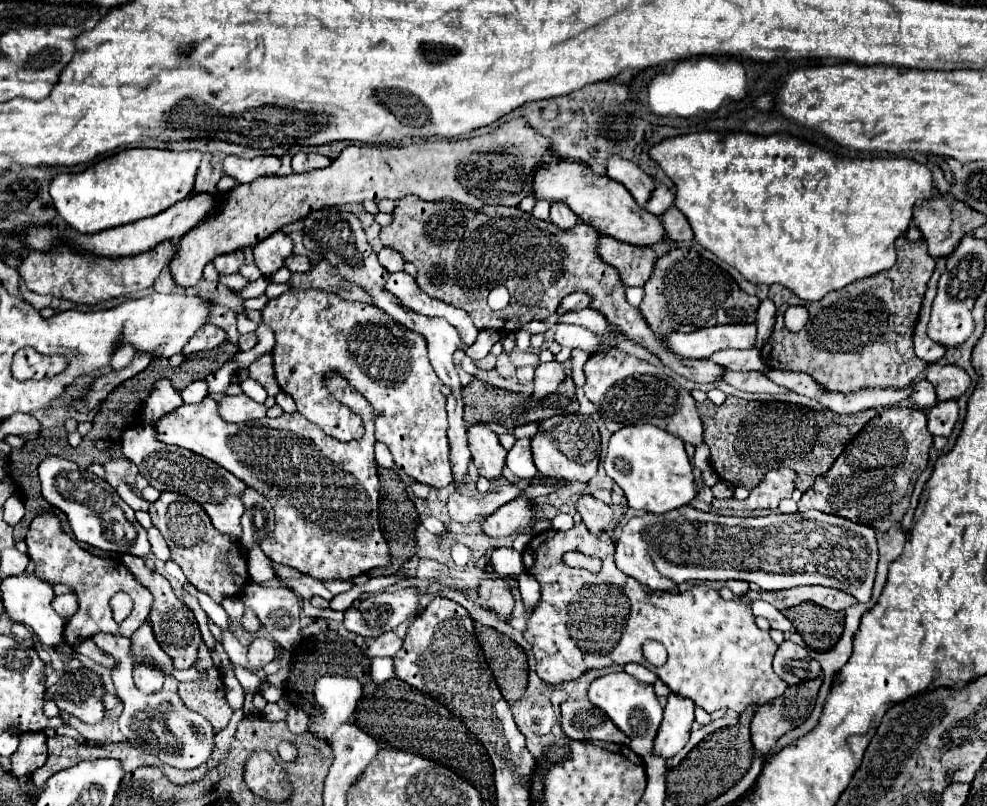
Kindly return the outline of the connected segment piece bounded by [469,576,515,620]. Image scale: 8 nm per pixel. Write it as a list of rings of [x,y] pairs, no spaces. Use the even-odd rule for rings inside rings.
[[[489,576],[487,580],[481,582],[479,592],[469,592],[469,598],[473,598],[479,606],[487,610],[493,610],[501,620],[505,620],[511,608],[514,608],[514,600],[511,593],[506,593],[504,586],[513,586],[513,582],[515,580],[501,580],[497,576]]]

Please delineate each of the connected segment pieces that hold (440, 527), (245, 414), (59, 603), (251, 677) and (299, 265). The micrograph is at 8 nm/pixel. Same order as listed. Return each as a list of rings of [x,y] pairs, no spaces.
[[[421,516],[421,522],[427,526],[429,532],[435,532],[435,534],[439,534],[439,536],[447,536],[447,526],[445,526],[441,520],[431,518],[431,516]]]
[[[245,394],[239,396],[225,396],[219,402],[221,416],[227,422],[247,422],[247,420],[259,420],[267,416],[267,406],[251,400]]]
[[[61,594],[61,596],[55,596],[53,598],[53,610],[63,618],[71,618],[75,612],[77,612],[77,596],[75,594]]]
[[[233,666],[233,668],[235,668],[235,676],[237,676],[237,680],[241,682],[245,694],[255,694],[255,692],[259,692],[261,680],[259,680],[251,670],[241,668],[241,666]]]
[[[291,256],[291,258],[287,258],[287,264],[285,264],[291,272],[305,272],[305,270],[309,270],[309,266],[311,266],[311,262],[309,262],[309,258],[305,258],[305,256]]]

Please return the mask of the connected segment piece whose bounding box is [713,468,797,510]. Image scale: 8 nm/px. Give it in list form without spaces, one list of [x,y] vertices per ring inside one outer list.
[[[791,468],[769,470],[759,486],[745,498],[729,498],[729,500],[713,500],[713,508],[733,508],[733,510],[777,510],[783,498],[791,498],[795,490],[797,474]]]

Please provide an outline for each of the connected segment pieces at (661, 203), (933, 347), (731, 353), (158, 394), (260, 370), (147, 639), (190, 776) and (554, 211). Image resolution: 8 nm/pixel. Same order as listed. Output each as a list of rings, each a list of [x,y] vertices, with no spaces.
[[[659,184],[659,186],[655,188],[655,192],[653,192],[653,198],[649,200],[647,210],[649,210],[651,214],[655,214],[655,216],[661,218],[661,216],[673,206],[673,202],[675,202],[675,192],[669,190],[667,186]]]
[[[945,258],[937,260],[937,266],[935,266],[935,272],[927,284],[927,292],[925,292],[925,300],[923,300],[923,306],[921,306],[921,312],[919,312],[919,322],[915,326],[915,352],[919,358],[923,358],[925,362],[937,362],[945,356],[945,346],[933,342],[929,336],[927,336],[927,322],[929,322],[929,312],[931,312],[931,302],[935,298],[935,290],[937,290],[937,280],[939,276],[945,272]]]
[[[757,348],[753,350],[721,350],[709,356],[711,362],[725,366],[727,370],[763,370],[767,372],[767,364],[761,358],[761,352]]]
[[[161,380],[161,382],[157,382],[153,394],[147,398],[145,404],[147,406],[143,410],[143,418],[145,418],[147,424],[155,426],[165,414],[177,410],[183,404],[183,398],[181,398],[181,394],[177,390],[173,390],[171,382]]]
[[[265,354],[261,358],[257,358],[251,366],[249,366],[249,374],[253,380],[257,380],[269,396],[277,396],[277,392],[281,390],[277,380],[275,380],[275,374],[273,374],[273,358],[271,354]]]
[[[143,622],[143,626],[131,636],[131,658],[135,664],[149,662],[149,664],[157,666],[159,670],[163,670],[165,676],[173,676],[173,670],[175,670],[173,660],[161,650],[149,622]]]
[[[159,764],[157,766],[173,784],[193,784],[193,782],[197,782],[197,780],[201,780],[207,772],[209,772],[209,768],[207,766],[203,766],[201,770],[191,770],[191,772],[183,772],[183,770],[173,770],[171,766],[163,766],[163,764]]]
[[[551,204],[551,220],[557,224],[557,226],[567,226],[571,228],[571,224],[575,222],[575,216],[573,212],[565,206],[565,204]]]

